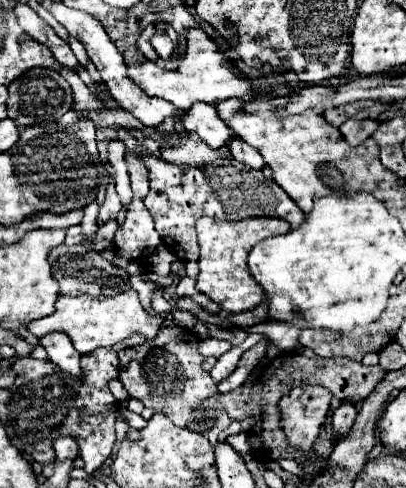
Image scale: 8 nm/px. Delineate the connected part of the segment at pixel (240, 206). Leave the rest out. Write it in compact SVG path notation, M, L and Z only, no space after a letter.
M120 129L118 139L126 143L128 151L138 149L142 153L144 163L150 169L150 193L144 197L144 205L152 213L156 231L166 243L166 247L184 263L199 259L200 247L194 225L204 215L218 217L218 219L232 219L232 221L266 215L266 217L288 221L292 229L296 229L306 219L306 215L288 197L288 193L284 193L282 187L278 187L262 171L256 171L244 163L238 163L232 159L228 165L180 167L180 165L172 165L152 157L146 151L146 147L130 135L128 129Z

